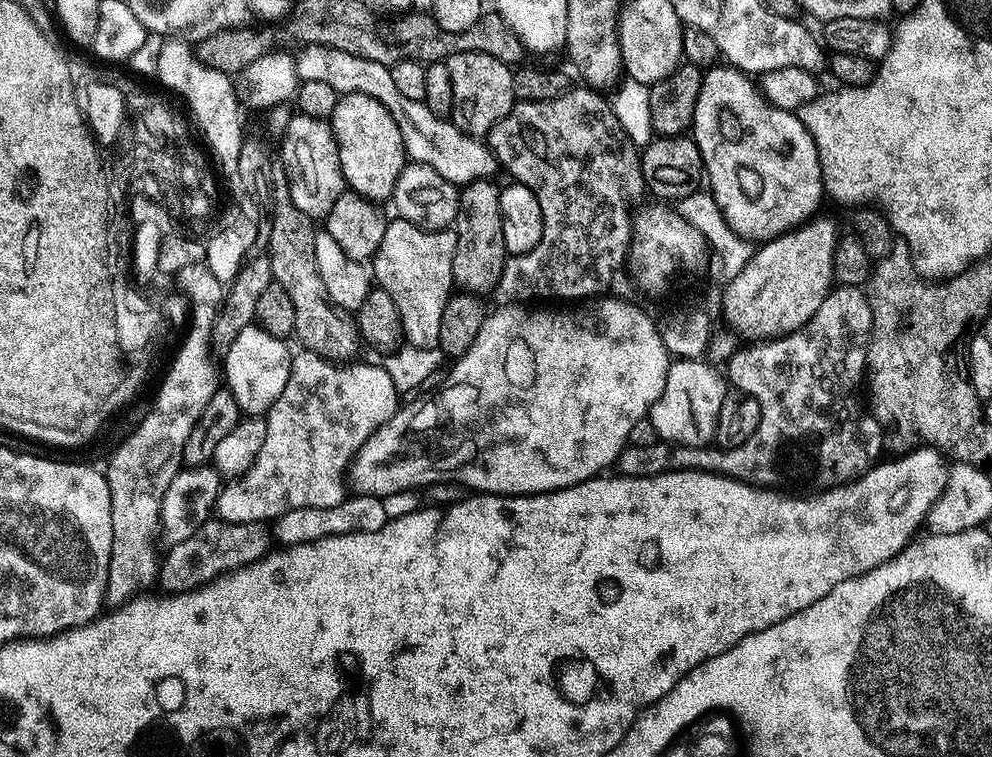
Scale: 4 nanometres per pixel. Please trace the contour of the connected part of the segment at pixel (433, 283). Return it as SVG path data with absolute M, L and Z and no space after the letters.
M392 218L389 219L386 234L382 234L382 242L370 261L375 283L382 290L386 290L390 298L394 298L394 306L398 306L398 314L402 318L405 341L413 348L435 348L440 343L438 333L442 330L442 310L446 310L448 297L454 292L452 267L455 249L455 231L427 232L424 228L414 226L410 222Z

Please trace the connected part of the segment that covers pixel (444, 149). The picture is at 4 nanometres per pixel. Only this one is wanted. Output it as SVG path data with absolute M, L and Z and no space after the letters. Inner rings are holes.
M309 45L306 52L305 62L320 69L309 73L310 80L327 82L338 94L364 93L382 102L390 110L402 134L405 153L413 163L425 164L438 170L442 178L446 178L451 184L457 186L495 177L496 170L498 172L498 163L496 155L492 153L487 143L483 139L470 138L465 132L459 132L451 119L435 116L423 101L412 100L399 93L389 67L326 46Z

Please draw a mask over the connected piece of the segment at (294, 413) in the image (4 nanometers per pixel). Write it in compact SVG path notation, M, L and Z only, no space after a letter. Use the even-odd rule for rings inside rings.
M307 350L293 355L286 390L278 394L278 402L274 402L266 417L266 442L262 442L258 458L248 472L223 487L216 498L214 512L219 519L235 524L258 524L284 516L295 508L338 506L346 498L346 486L342 484L346 467L366 438L386 423L398 407L398 393L394 382L390 382L390 374L379 363L360 363L323 360Z

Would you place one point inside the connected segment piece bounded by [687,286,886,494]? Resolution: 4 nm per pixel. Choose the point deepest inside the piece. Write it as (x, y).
(814, 432)

